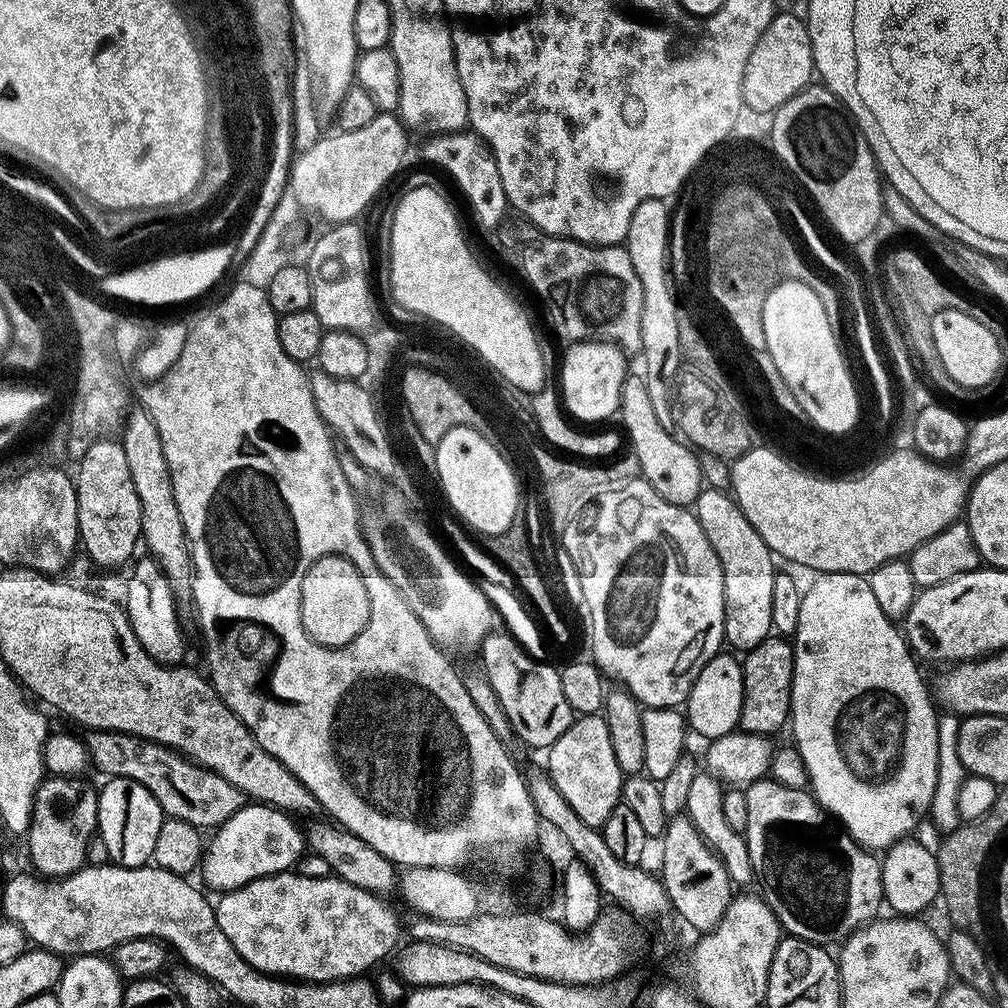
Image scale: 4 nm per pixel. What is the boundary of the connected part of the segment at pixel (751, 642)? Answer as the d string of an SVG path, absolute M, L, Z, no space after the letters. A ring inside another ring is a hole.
M705 487L694 505L694 511L706 538L710 538L710 546L714 546L722 566L724 639L729 645L732 643L737 648L737 653L746 654L773 631L770 610L772 591L777 578L777 573L772 572L773 553L769 552L758 530L754 530L746 514L742 514L740 505L728 492Z

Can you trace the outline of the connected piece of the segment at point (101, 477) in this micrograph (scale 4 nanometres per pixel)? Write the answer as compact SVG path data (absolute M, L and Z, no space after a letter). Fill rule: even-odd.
M119 439L98 440L78 461L78 467L80 473L75 473L74 483L82 552L84 548L85 554L100 568L116 568L124 563L127 565L137 555L136 543L140 544L142 537L139 498L131 481L126 450Z

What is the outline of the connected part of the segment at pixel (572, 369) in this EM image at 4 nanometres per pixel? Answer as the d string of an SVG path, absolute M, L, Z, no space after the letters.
M582 340L569 343L567 348L564 365L560 368L559 388L567 415L577 421L608 420L615 412L617 415L626 383L624 371L628 368L625 353L607 340Z

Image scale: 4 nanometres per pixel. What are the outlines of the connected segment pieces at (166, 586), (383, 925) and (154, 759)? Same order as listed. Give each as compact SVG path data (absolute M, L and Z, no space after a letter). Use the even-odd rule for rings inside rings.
M153 558L139 560L137 559L131 565L132 577L128 580L128 604L126 603L128 620L132 623L134 634L138 642L142 642L146 654L150 654L159 664L179 665L183 661L180 659L184 656L184 632L180 629L180 616L176 613L176 596L172 593L174 584L168 580L163 569L160 568L159 561Z
M289 870L279 872L273 876L263 876L257 880L251 880L246 886L235 888L233 892L225 892L215 901L214 907L218 918L218 926L222 926L222 934L226 934L226 938L230 938L230 942L234 942L234 950L238 950L238 954L242 954L242 958L246 958L246 962L250 962L250 966L254 966L260 972L266 972L281 978L295 978L301 982L331 982L333 980L351 980L363 977L367 973L364 972L367 968L374 967L395 946L400 932L402 936L402 926L400 930L400 924L396 921L396 912L384 900L387 899L381 898L375 892L367 892L350 882L341 880L335 874L326 877L308 878L300 876L295 870Z
M89 731L86 736L88 758L105 772L105 777L121 776L138 782L154 794L158 806L162 806L165 817L180 819L199 830L215 830L224 824L235 812L244 807L246 797L226 778L214 774L209 768L194 764L187 756L143 740L141 736L131 736L125 732Z

